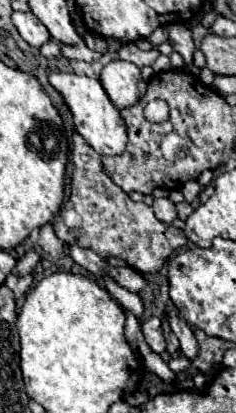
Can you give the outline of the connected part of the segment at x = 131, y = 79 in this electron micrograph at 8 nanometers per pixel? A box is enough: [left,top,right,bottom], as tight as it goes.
[101,60,141,110]

